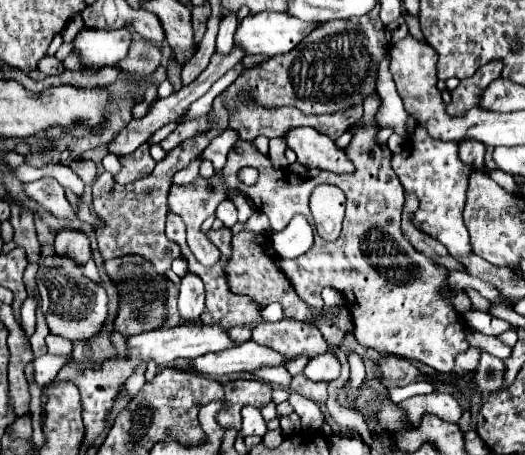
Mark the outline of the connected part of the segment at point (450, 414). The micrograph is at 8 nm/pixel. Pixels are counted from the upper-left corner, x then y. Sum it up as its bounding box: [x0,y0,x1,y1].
[398,391,464,427]

